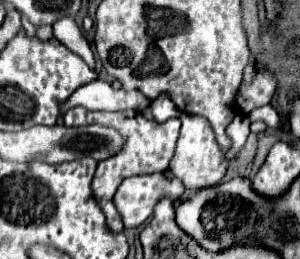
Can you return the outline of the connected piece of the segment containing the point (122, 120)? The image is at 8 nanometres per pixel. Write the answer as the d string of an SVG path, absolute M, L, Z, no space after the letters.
M72 107L64 113L64 123L66 125L88 125L88 123L104 123L104 125L112 125L116 127L124 139L126 139L126 147L124 151L120 151L120 155L104 159L98 163L96 167L96 175L92 181L92 191L94 197L98 201L98 205L102 207L108 227L118 233L124 229L122 225L122 217L114 207L114 193L118 189L118 185L132 175L146 175L146 173L158 173L158 171L166 171L168 163L174 155L174 147L176 147L176 139L180 133L180 119L172 117L162 125L156 125L154 121L148 121L140 111L128 109L128 111L118 111L118 113L106 113L106 111L90 111L84 107Z

